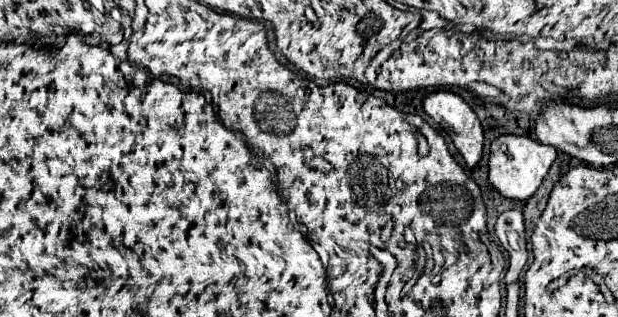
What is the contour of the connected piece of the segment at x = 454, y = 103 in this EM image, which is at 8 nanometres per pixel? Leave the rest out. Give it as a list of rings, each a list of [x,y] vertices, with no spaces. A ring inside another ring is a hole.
[[[435,91],[429,93],[423,99],[423,109],[431,119],[439,119],[439,125],[447,131],[447,135],[453,139],[453,145],[457,147],[457,151],[463,155],[467,167],[475,167],[481,159],[481,151],[483,151],[483,127],[481,121],[477,119],[477,115],[473,113],[473,109],[455,93],[449,91]]]

